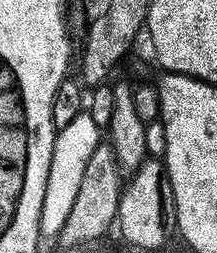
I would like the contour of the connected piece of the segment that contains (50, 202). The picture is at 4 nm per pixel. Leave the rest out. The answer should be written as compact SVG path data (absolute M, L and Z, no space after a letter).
M87 112L75 116L67 128L57 130L53 140L51 168L47 172L47 192L43 192L43 212L41 213L42 235L60 235L63 224L67 224L67 216L71 213L71 204L75 204L75 196L79 193L79 183L83 177L83 168L87 168L87 160L91 160L91 152L102 145L103 130L91 120Z

